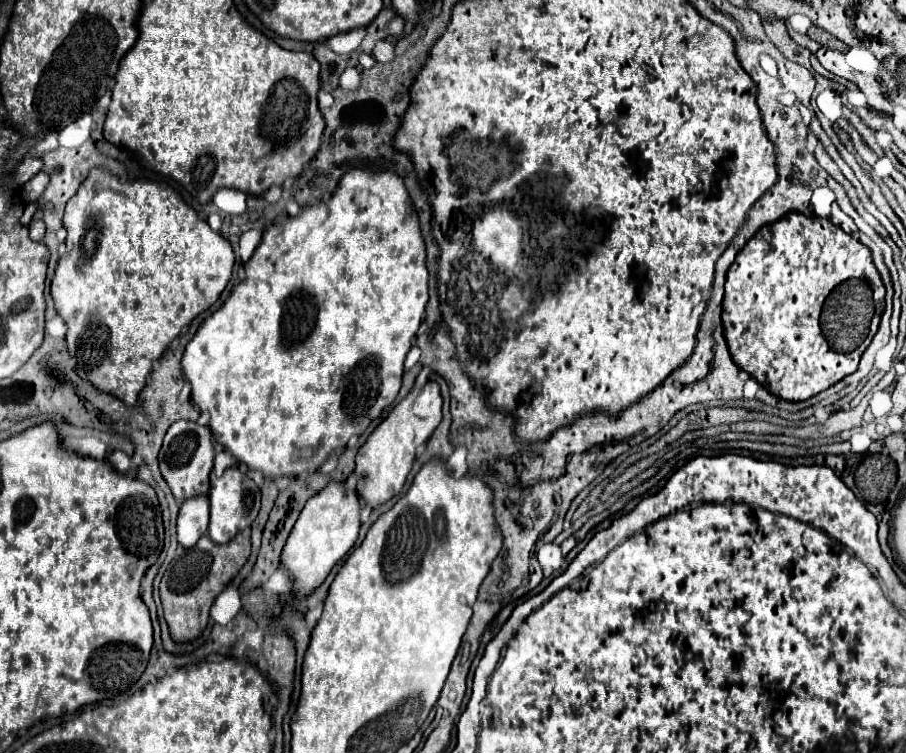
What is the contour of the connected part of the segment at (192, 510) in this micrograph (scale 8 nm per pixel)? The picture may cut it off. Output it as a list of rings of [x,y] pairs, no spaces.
[[[191,497],[181,505],[177,517],[177,539],[183,547],[193,547],[209,529],[209,497]]]

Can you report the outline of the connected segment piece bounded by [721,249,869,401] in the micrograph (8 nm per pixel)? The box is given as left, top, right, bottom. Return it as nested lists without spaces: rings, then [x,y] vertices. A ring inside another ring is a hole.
[[[749,249],[737,253],[725,281],[721,319],[733,361],[759,385],[787,401],[805,401],[851,375],[869,345],[861,345],[857,353],[831,353],[825,337],[821,337],[821,329],[817,329],[817,317],[821,313],[777,313],[777,309],[769,309],[769,301],[753,289],[753,285],[757,285],[757,281],[753,281],[757,269],[753,269],[749,261],[753,261]]]

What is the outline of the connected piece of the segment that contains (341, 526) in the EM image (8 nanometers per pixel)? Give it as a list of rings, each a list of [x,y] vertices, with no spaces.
[[[331,481],[325,489],[321,489],[305,503],[281,555],[281,563],[295,579],[297,597],[305,597],[313,589],[317,589],[325,581],[333,565],[355,545],[361,527],[359,511],[361,499],[357,497],[357,489],[353,485],[347,485],[347,481]]]

